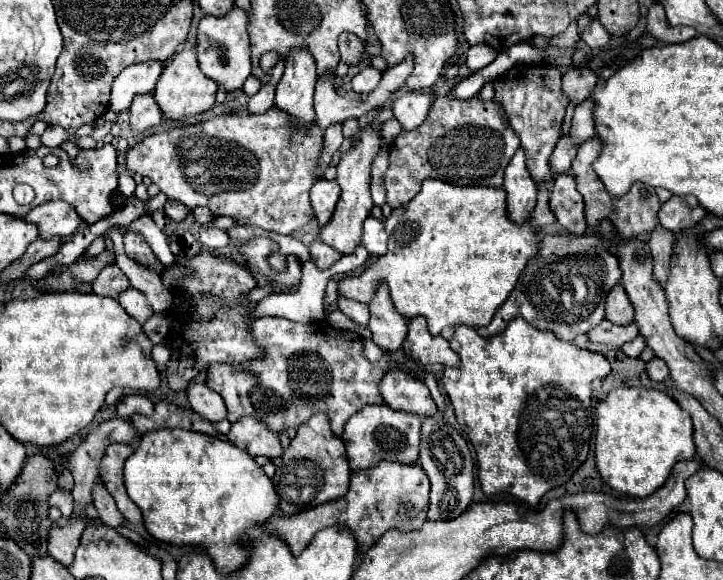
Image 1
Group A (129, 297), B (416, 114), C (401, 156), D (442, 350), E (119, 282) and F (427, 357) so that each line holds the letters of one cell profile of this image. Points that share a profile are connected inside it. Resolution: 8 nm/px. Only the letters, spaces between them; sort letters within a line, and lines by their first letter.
A
B
C
D F
E

